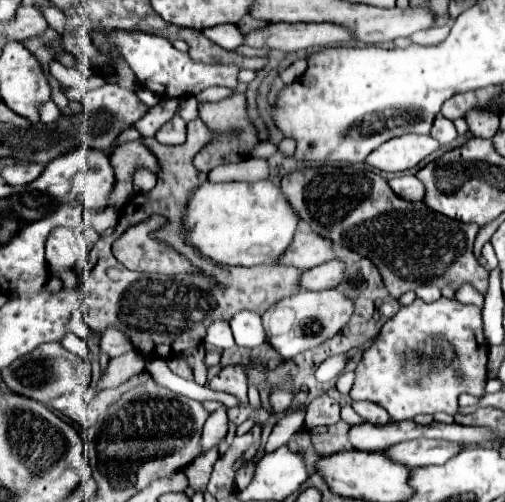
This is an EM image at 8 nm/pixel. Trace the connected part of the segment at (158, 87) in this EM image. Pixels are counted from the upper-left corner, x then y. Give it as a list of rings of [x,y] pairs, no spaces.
[[[116,32],[114,40],[120,48],[122,58],[130,64],[138,82],[152,90],[158,98],[182,98],[182,96],[198,96],[202,90],[210,86],[236,86],[240,68],[234,64],[202,64],[190,58],[188,52],[176,50],[170,40],[142,34],[142,32]]]

